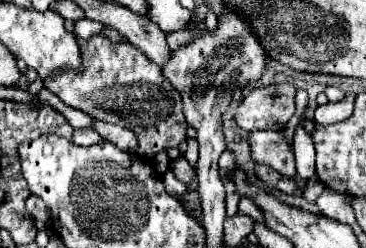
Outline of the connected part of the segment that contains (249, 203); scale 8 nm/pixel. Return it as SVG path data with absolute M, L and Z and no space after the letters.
M242 197L240 205L238 205L238 211L240 211L240 213L244 213L244 215L250 215L250 217L256 217L256 221L264 223L262 209L260 209L260 207L256 205L256 201L254 201L254 199L250 199L250 197Z

